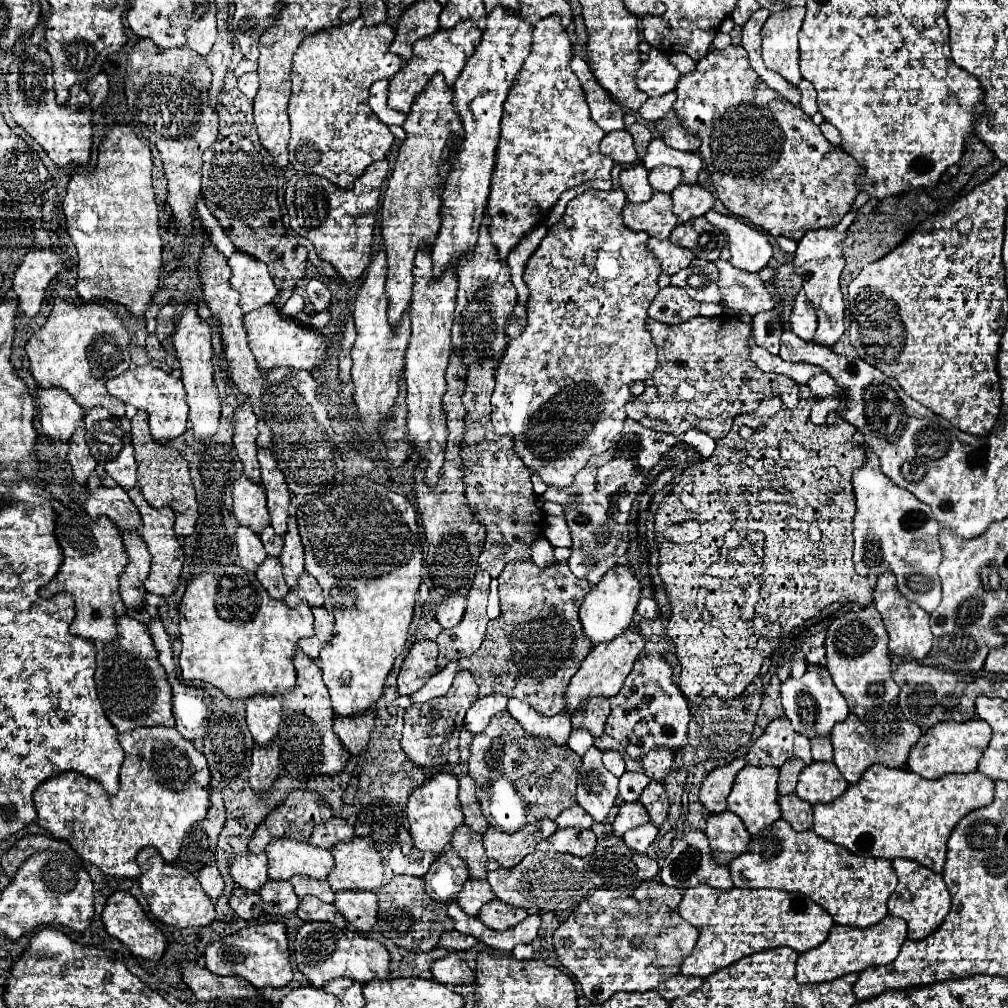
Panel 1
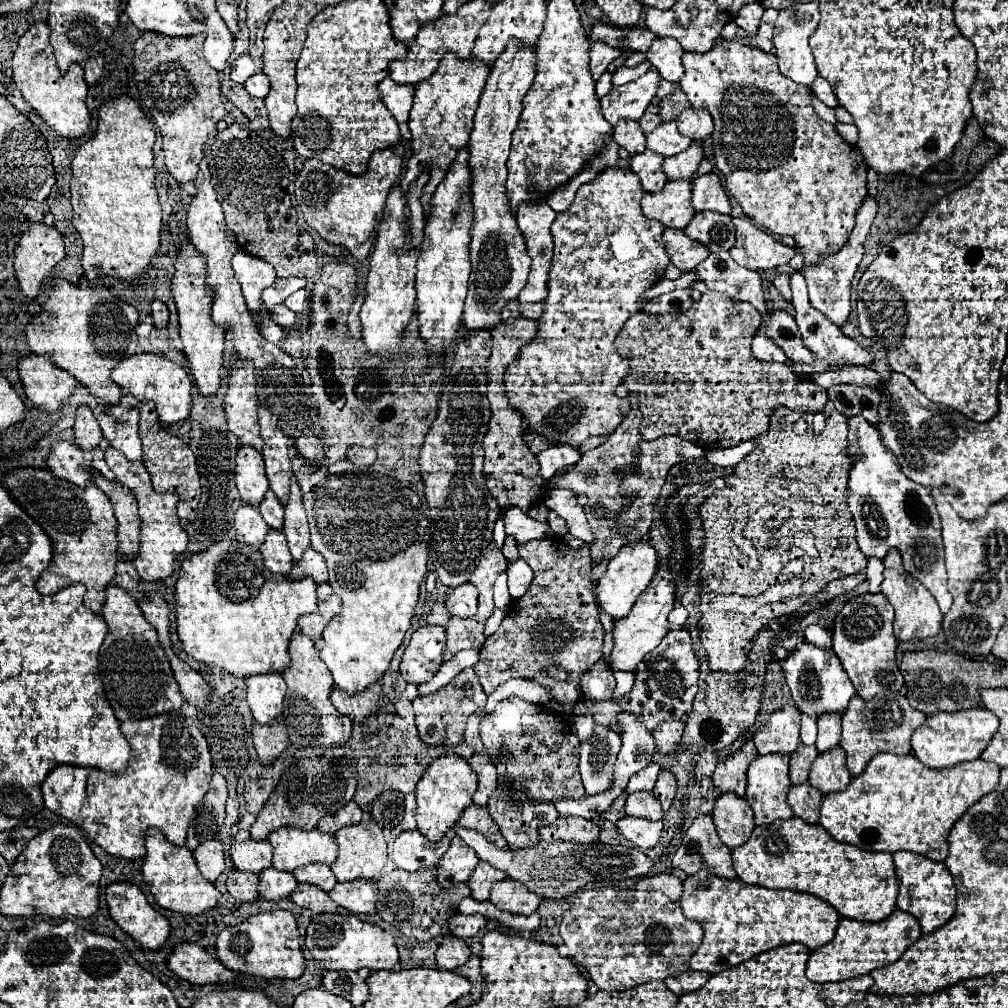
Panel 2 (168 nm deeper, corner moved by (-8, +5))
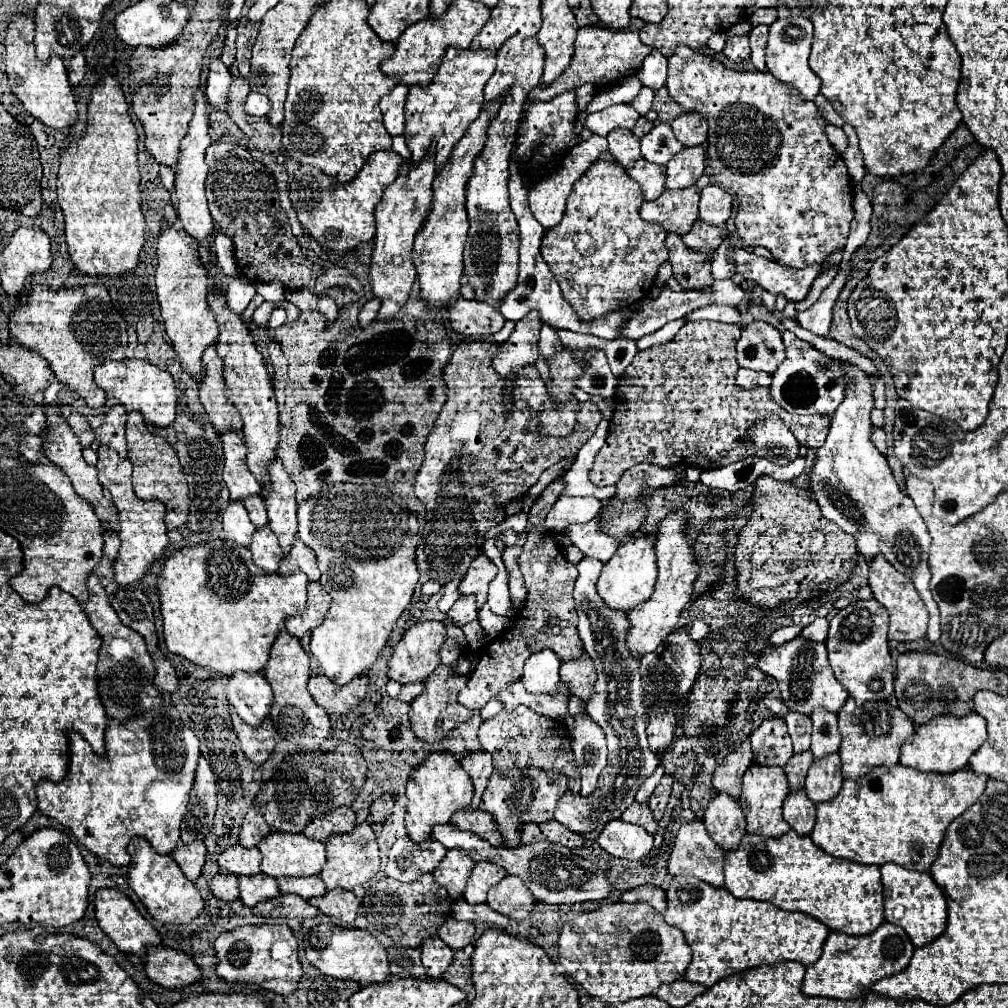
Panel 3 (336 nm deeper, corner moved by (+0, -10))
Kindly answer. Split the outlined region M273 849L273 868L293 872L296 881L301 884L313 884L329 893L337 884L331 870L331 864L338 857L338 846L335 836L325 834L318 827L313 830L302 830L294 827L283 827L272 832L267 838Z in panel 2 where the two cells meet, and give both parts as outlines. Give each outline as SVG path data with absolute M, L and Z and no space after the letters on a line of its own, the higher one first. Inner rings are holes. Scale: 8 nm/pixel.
M318 827L313 830L279 828L267 840L273 849L273 868L280 871L293 872L315 863L331 866L338 857L335 836L325 834Z
M309 864L308 866L296 868L296 870L293 870L293 874L298 883L313 884L326 893L329 893L337 884L331 866L326 864Z

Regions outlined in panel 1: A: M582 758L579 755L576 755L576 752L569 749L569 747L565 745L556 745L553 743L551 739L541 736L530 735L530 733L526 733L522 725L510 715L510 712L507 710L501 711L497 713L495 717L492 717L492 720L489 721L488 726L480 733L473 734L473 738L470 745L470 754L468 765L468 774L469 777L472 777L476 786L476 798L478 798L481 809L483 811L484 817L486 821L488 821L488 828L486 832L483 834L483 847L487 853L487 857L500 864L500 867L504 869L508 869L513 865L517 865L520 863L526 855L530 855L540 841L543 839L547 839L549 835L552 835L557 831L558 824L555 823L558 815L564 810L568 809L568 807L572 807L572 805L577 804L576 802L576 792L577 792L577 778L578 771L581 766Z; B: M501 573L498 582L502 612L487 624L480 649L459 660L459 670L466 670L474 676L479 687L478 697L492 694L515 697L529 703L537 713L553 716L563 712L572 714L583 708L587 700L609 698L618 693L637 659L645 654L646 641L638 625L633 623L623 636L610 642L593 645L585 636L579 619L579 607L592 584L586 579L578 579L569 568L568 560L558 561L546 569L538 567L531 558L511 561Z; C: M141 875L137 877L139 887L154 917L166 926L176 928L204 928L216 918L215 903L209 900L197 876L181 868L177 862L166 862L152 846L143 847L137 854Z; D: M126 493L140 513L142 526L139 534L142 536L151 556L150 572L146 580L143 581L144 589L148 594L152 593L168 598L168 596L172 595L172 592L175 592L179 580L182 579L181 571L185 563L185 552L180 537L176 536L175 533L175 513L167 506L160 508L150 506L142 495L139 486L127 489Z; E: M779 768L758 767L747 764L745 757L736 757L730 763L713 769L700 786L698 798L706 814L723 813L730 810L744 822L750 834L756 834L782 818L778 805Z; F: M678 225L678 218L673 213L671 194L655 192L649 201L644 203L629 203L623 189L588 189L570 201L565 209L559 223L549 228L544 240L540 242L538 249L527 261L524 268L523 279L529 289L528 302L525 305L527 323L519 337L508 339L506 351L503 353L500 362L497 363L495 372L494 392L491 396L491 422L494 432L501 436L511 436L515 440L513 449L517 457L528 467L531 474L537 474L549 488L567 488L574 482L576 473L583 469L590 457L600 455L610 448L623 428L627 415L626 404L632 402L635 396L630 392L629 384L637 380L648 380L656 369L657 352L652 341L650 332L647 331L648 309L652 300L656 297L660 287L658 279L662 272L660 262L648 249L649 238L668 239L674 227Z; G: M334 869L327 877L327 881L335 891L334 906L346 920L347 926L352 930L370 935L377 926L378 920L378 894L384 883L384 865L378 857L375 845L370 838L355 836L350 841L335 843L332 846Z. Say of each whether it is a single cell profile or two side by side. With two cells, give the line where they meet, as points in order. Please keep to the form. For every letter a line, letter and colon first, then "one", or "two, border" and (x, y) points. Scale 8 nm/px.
A: two, border (554, 820), (543, 818), (526, 824), (510, 833), (489, 826)
B: two, border (593, 645), (567, 684), (564, 694), (565, 711)
C: one
D: one
E: two, border (746, 763), (735, 775), (726, 800), (727, 809)
F: two, border (627, 202), (621, 211), (623, 221), (633, 230), (644, 231), (650, 237)
G: two, border (335, 892), (344, 888), (366, 889), (376, 892)

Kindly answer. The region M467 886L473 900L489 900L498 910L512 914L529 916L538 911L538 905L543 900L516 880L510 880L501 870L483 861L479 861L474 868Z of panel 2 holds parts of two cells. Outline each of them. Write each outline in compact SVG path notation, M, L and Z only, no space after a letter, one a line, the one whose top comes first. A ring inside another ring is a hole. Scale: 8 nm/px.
M479 861L467 883L471 891L471 897L479 902L489 900L493 884L505 880L506 877L504 872L491 867L491 864Z
M505 880L495 882L491 888L489 901L498 910L529 916L538 911L538 905L543 899L530 892L524 885L516 880Z

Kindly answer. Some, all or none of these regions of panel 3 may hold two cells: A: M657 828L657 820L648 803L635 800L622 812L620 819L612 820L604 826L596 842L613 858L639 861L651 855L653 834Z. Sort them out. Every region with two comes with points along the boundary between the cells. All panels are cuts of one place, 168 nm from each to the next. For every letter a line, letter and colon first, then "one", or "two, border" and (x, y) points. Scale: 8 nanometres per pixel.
A: two, border (620, 818), (626, 822), (639, 824), (652, 834)

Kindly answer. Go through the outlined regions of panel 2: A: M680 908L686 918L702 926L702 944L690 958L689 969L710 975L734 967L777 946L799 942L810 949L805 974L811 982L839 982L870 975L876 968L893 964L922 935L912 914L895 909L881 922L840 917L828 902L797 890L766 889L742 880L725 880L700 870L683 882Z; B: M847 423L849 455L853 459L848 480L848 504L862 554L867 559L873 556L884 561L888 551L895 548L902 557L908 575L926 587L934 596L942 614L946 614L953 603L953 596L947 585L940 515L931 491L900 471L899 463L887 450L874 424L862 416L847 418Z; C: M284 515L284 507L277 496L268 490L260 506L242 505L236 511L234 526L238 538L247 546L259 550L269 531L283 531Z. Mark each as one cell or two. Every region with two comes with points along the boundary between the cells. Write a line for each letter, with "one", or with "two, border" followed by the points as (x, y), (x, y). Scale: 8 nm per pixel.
A: two, border (841, 917), (833, 937), (825, 944), (810, 950)
B: one
C: two, border (257, 506), (259, 514), (271, 530)

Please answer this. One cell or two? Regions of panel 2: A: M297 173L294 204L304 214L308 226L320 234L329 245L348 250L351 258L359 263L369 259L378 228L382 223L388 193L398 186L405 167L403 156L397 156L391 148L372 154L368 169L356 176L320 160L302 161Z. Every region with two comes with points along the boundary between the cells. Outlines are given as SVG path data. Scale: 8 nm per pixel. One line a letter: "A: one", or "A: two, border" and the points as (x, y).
A: one

